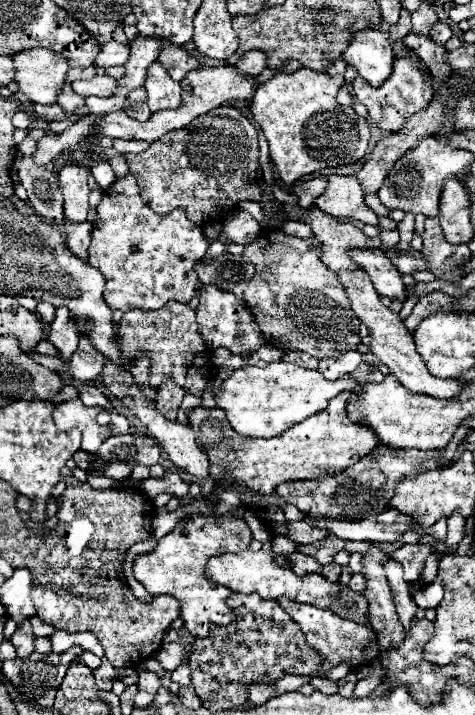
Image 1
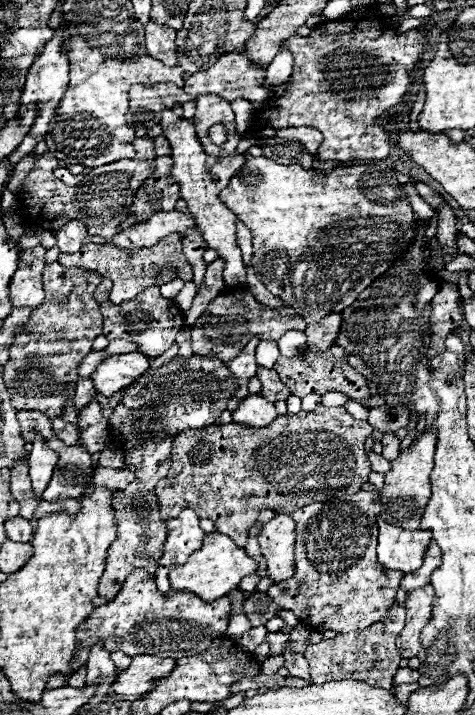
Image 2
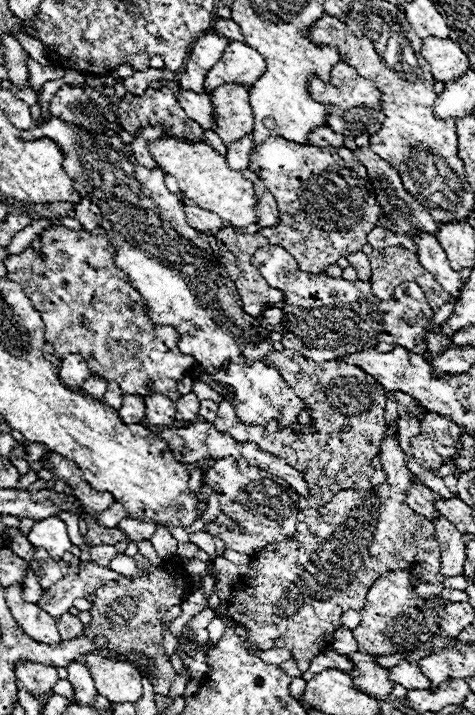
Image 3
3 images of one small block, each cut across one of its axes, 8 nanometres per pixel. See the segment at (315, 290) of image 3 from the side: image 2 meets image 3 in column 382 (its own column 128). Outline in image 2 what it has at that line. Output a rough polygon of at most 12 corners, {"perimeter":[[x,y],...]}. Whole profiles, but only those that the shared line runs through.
{"perimeter":[[158,286],[100,304],[104,336],[154,358],[182,330]]}

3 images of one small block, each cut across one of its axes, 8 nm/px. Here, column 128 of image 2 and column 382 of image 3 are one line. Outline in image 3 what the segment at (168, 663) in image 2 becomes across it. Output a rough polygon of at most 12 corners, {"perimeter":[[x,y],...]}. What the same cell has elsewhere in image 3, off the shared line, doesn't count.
{"perimeter":[[354,652],[352,678],[372,698],[388,696],[394,688],[388,668],[372,654]]}

